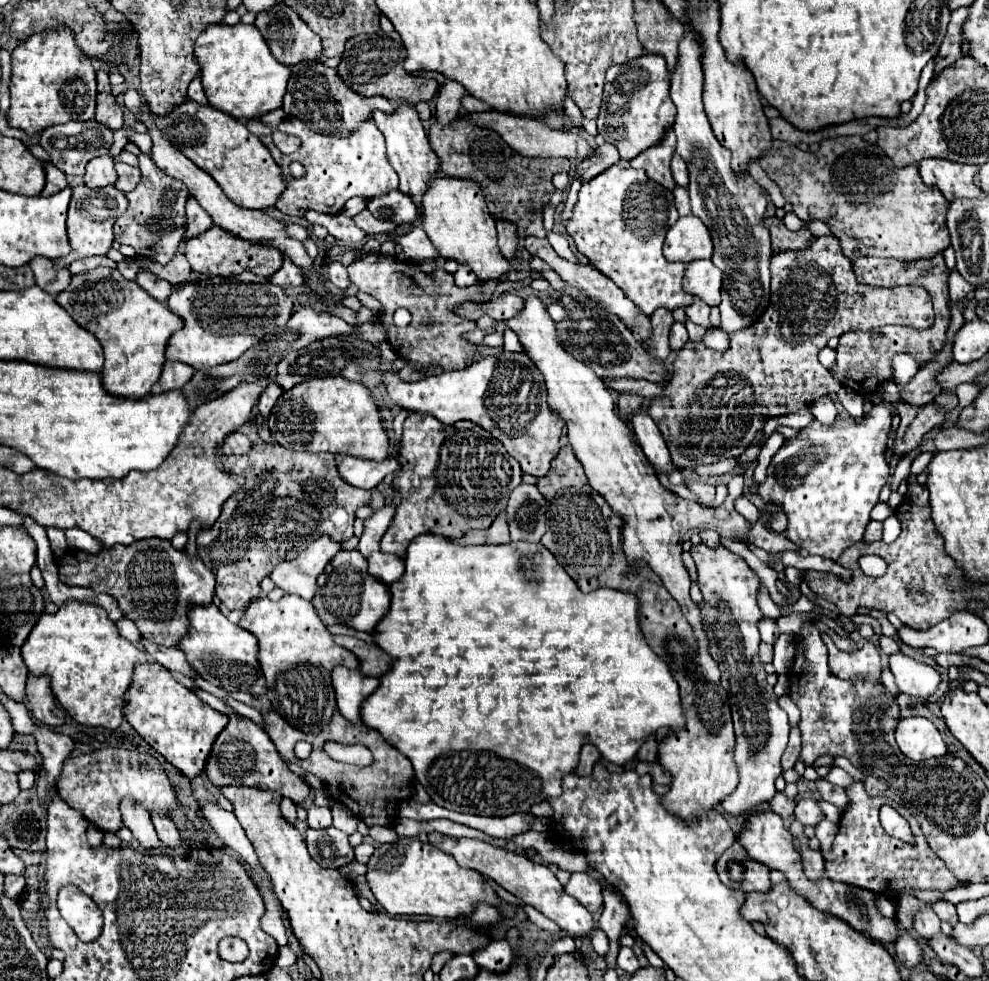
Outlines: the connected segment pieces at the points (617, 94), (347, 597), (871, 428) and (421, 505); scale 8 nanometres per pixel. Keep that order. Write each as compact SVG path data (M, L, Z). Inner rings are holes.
M643 55L643 83L637 79L641 75L641 59L623 63L621 69L611 69L611 107L603 105L605 117L597 119L599 133L607 143L613 143L619 149L621 161L631 161L641 151L657 143L665 133L665 127L673 123L675 107L669 97L669 81L671 75L665 67L665 59L661 55Z
M339 551L317 577L317 593L313 597L313 605L325 625L347 625L355 631L373 633L377 623L387 615L389 603L389 587L381 585L367 573L365 557L359 551Z
M883 399L881 403L873 405L873 409L861 421L853 418L847 421L837 419L835 425L831 427L825 427L819 421L813 421L809 427L801 429L795 439L785 441L783 447L773 455L771 465L767 467L767 479L757 485L757 491L765 503L773 501L783 509L783 513L787 515L787 529L783 531L783 535L787 535L797 547L803 547L811 555L837 559L847 547L863 539L865 527L871 519L869 517L871 509L877 505L879 491L889 477L889 465L885 461L885 441L893 421L893 407L895 407L893 401ZM793 455L809 455L811 465L807 473L801 475L801 483L797 483L797 487L781 487L781 483L777 483L777 467L781 467L785 459L793 459Z
M411 411L403 425L401 447L397 451L397 461L405 471L395 477L395 489L401 493L401 503L395 511L395 517L381 537L381 551L403 557L409 543L425 533L443 535L443 537L461 537L469 529L487 529L495 517L505 509L505 503L511 491L521 483L521 467L515 457L507 453L503 443L495 439L481 425L471 421L459 421L455 425L443 425L433 415Z

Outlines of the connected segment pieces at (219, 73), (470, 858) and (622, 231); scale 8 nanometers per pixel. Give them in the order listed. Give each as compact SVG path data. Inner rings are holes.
M211 25L199 35L195 55L201 67L203 91L209 105L215 109L221 109L237 119L253 119L281 107L291 69L273 59L273 53L269 51L265 39L261 39L255 25Z
M429 833L429 843L445 853L449 853L451 857L455 857L455 861L461 867L469 867L475 869L491 879L495 879L503 889L507 889L509 893L513 893L517 899L521 899L527 905L533 905L539 913L543 913L545 917L549 917L551 921L555 921L563 931L567 931L573 937L581 937L581 935L589 935L593 931L593 913L587 911L573 895L569 895L563 885L559 883L559 879L553 875L553 871L545 865L533 863L529 857L525 857L523 853L517 851L509 851L509 849L501 849L489 843L483 843L479 839L455 839L443 833Z
M613 165L581 185L579 199L573 207L573 217L567 223L567 233L573 237L577 249L585 257L589 257L589 261L603 275L615 281L617 287L621 287L623 293L631 301L635 301L641 307L641 311L645 311L645 315L651 315L657 307L667 307L669 311L673 311L677 307L691 305L695 299L681 287L685 263L669 263L661 251L665 231L677 219L679 213L673 205L671 191L651 181L641 169L621 169L619 165ZM657 203L661 203L661 209ZM631 213L645 215L645 219L657 223L655 229L651 229L649 235L645 231L633 229L629 225L629 219L635 215ZM653 213L655 217L651 217Z

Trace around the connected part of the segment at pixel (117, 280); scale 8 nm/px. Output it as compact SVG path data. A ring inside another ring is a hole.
M107 267L73 275L71 285L55 299L83 329L99 339L105 351L105 365L101 371L105 389L111 395L131 399L149 395L159 381L167 341L181 329L183 319L175 315L167 303L147 295L135 281L127 281L117 269Z

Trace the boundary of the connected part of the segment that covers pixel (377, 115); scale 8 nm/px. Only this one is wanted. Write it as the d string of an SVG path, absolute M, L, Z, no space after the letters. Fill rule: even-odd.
M403 101L397 105L397 109L393 113L373 111L373 121L385 137L387 159L399 175L399 191L407 193L413 199L413 203L419 207L421 195L423 195L425 187L429 185L429 179L439 171L439 159L429 145L429 139L423 129L423 123L419 119L419 113L415 111L415 107L411 103Z

